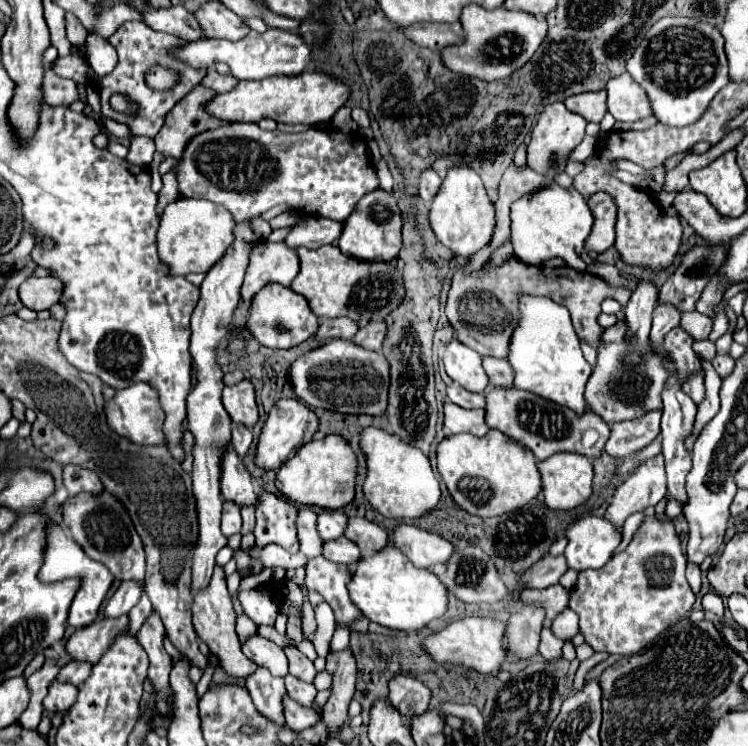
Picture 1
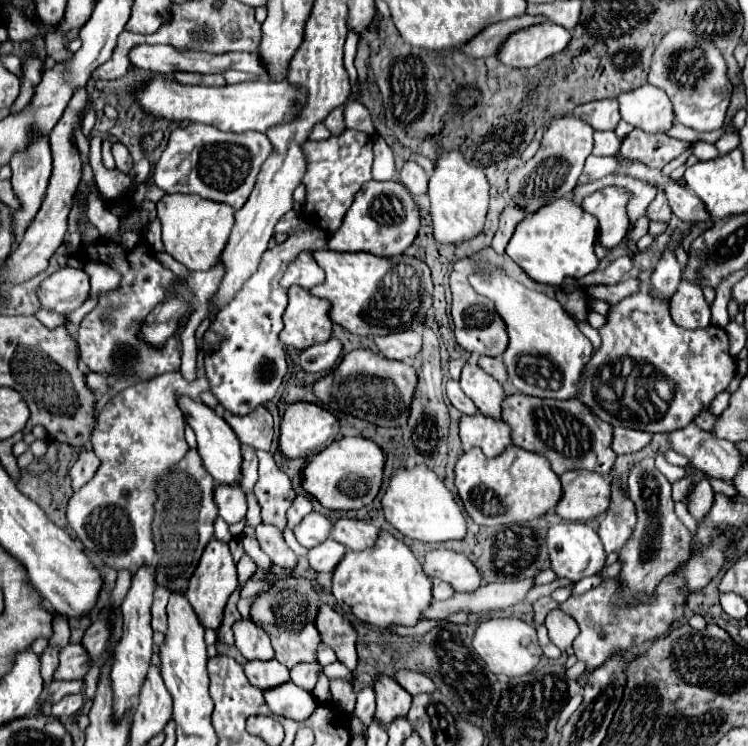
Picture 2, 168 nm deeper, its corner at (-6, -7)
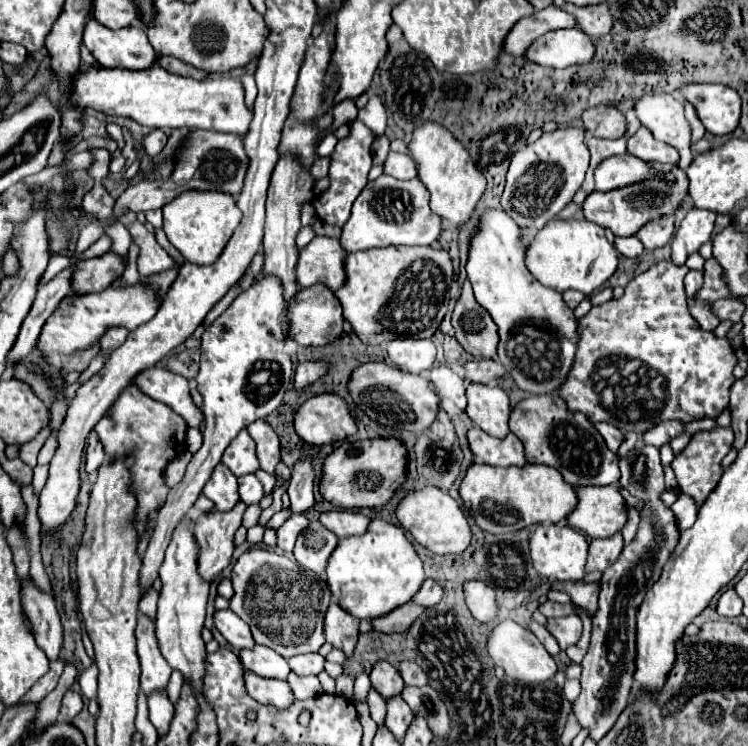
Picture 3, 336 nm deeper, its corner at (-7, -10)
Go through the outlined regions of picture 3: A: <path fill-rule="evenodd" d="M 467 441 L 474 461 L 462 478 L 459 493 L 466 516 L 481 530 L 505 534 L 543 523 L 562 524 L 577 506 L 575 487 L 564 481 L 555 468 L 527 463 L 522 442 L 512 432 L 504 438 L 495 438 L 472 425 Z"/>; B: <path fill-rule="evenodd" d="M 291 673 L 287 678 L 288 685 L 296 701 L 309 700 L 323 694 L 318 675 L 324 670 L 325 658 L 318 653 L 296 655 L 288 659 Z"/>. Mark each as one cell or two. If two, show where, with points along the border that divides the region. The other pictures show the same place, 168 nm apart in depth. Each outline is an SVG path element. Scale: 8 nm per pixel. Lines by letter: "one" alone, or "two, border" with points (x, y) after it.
A: two, border (474, 459), (479, 459), (489, 465), (498, 466), (521, 466), (526, 464)
B: two, border (291, 673), (299, 676), (315, 675), (317, 677)

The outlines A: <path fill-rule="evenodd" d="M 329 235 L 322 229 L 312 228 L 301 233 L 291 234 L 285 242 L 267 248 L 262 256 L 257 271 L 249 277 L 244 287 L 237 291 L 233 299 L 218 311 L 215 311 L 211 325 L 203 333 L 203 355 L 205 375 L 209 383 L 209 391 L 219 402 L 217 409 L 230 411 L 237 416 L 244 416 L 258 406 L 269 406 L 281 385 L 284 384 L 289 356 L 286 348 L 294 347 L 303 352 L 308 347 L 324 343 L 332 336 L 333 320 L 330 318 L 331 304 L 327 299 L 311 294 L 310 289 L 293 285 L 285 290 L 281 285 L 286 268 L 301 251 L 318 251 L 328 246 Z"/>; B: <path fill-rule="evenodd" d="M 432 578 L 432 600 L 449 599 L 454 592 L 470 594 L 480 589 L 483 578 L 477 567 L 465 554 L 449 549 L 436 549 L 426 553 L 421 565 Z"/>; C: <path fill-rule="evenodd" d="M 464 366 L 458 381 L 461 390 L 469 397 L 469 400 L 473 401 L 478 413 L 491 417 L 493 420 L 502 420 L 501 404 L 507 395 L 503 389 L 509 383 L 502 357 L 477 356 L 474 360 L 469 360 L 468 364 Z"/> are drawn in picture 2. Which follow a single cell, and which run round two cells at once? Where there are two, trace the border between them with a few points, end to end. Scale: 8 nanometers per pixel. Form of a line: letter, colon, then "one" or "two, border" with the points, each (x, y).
A: two, border (288, 290), (288, 302), (281, 315), (283, 328), (278, 337), (286, 347)
B: two, border (432, 578), (444, 580), (454, 591)
C: two, border (474, 360), (486, 372), (504, 385)

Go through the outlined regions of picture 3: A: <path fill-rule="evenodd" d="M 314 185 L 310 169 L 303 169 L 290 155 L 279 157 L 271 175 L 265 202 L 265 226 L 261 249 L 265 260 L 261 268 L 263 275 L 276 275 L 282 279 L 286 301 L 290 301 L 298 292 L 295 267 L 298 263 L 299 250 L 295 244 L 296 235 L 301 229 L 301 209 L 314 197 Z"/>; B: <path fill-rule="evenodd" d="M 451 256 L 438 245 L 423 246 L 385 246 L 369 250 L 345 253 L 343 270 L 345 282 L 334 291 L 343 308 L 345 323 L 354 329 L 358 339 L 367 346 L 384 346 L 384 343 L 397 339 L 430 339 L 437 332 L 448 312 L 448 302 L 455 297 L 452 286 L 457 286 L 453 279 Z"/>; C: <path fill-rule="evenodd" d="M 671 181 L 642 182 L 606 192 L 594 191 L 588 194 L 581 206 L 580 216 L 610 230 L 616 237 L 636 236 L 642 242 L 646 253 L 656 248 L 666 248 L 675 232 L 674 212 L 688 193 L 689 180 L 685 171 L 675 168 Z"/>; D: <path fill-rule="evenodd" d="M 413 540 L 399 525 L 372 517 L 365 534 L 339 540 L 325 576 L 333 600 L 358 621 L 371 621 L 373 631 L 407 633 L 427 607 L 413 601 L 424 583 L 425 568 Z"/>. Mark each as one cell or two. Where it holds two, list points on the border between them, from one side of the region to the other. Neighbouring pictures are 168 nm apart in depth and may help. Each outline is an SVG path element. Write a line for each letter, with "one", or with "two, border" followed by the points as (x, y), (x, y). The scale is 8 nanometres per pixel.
A: one
B: one
C: two, border (673, 215), (666, 213), (659, 217), (649, 218), (635, 234)
D: two, border (412, 601), (407, 601), (384, 616), (376, 617), (371, 621)

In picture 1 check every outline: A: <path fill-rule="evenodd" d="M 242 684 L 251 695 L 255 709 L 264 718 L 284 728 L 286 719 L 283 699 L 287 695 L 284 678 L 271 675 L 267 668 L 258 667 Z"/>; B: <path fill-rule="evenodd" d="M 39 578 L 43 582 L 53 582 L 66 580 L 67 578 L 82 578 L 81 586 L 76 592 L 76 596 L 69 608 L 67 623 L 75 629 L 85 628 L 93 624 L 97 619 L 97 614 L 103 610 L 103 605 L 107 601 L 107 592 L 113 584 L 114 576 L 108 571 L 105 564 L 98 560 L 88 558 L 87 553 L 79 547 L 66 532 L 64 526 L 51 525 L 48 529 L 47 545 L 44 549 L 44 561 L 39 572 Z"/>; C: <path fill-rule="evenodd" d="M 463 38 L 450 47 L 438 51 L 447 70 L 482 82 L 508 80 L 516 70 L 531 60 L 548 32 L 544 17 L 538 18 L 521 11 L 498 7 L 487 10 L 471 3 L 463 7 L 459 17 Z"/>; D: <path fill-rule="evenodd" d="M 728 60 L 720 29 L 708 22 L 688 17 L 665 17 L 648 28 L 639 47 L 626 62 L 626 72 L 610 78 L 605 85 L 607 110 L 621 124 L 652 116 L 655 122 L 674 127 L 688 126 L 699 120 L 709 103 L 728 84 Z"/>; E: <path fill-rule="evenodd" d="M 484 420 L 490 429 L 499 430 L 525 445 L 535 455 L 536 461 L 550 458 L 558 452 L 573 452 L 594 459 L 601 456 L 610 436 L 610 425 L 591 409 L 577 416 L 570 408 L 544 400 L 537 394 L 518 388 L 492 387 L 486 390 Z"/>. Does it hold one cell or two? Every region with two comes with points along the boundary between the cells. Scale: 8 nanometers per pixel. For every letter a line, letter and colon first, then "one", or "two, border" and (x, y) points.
A: one
B: one
C: one
D: two, border (626, 70), (645, 92), (650, 104), (651, 115)
E: one

